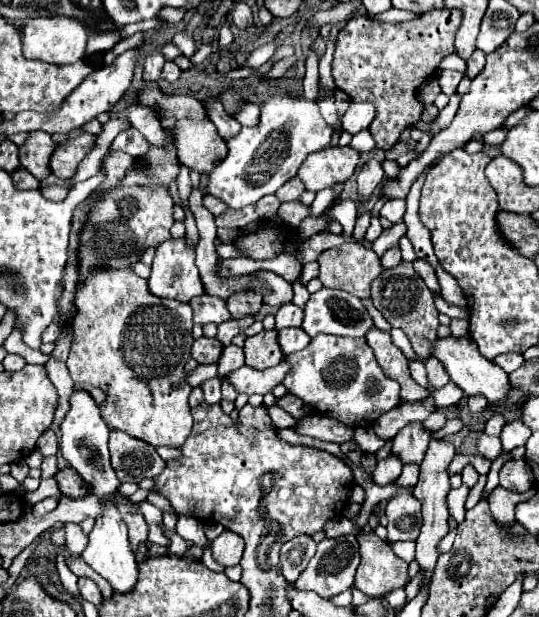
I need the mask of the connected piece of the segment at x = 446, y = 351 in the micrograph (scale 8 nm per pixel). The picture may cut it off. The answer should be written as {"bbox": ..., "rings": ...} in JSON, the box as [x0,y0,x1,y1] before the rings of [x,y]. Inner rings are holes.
{"bbox":[432,337,512,405],"rings":[[[470,337],[438,339],[432,355],[444,363],[450,379],[464,391],[466,397],[484,395],[490,405],[500,405],[500,403],[506,403],[510,399],[512,385],[508,381],[508,373],[504,369],[500,369],[496,363],[490,363],[486,357],[482,357],[478,351],[478,345],[474,345],[474,341]]]}

